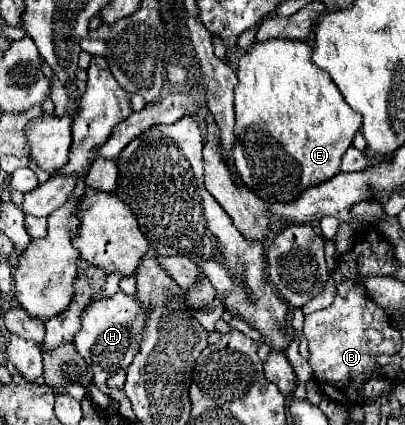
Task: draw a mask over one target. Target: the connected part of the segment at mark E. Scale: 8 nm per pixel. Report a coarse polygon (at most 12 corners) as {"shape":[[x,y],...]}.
{"shape":[[302,40],[238,60],[232,158],[264,202],[336,176],[362,126]]}

